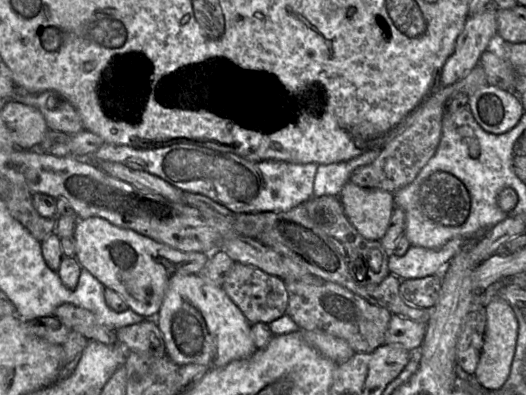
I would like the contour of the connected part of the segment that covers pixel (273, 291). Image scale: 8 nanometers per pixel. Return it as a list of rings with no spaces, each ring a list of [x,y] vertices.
[[[235,262],[228,272],[222,288],[250,324],[269,324],[281,318],[287,312],[289,296],[284,281],[254,266]]]

